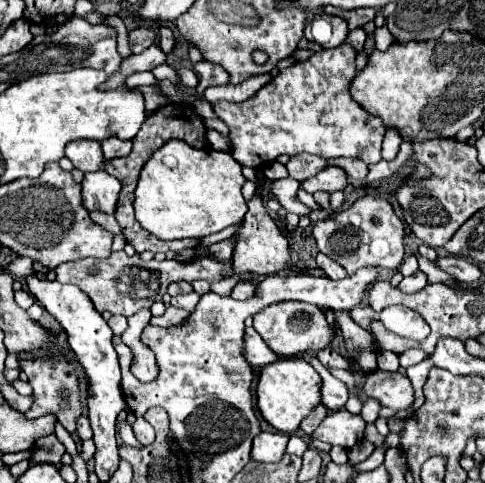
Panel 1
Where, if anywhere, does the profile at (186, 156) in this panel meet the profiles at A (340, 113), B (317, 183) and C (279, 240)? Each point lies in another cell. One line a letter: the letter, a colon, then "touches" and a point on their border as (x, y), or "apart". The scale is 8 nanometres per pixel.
A: touches (235, 159)
B: apart
C: touches (246, 212)

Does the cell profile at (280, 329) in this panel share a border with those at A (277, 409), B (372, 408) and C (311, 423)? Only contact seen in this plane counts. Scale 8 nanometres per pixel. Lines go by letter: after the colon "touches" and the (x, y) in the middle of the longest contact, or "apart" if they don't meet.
A: touches (290, 357)
B: apart
C: apart

